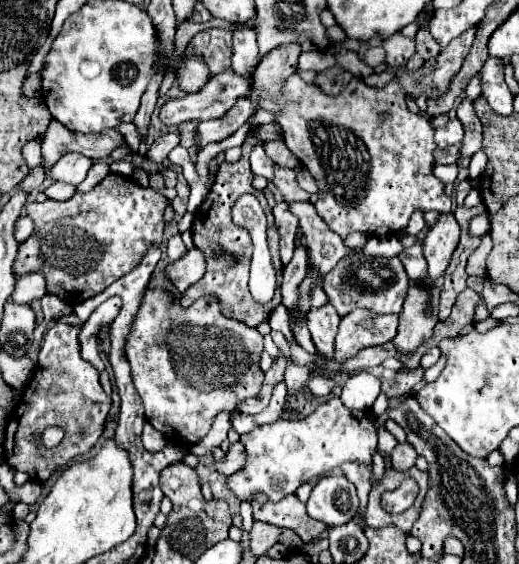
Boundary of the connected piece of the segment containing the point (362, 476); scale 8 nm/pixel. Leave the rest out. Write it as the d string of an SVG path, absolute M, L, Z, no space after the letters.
M344 463L340 465L344 475L356 485L358 489L358 498L360 501L357 517L366 509L368 504L368 495L372 487L372 465L360 465L360 463Z

